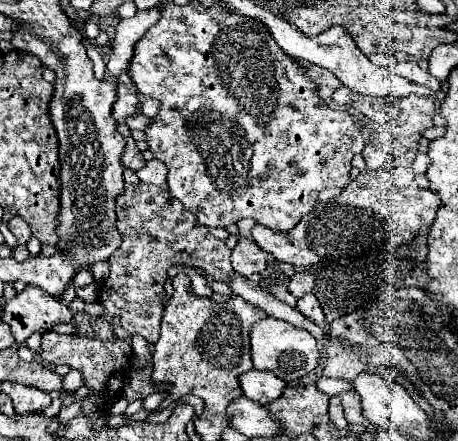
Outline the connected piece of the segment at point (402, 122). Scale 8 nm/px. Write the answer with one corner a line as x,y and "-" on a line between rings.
340,86
332,94
332,100
336,104
356,108
378,130
378,138
372,144
368,144
368,148
362,152
366,156
366,172
354,178
328,204
316,204
314,212
304,216
290,232
274,232
262,224
256,224
252,228
252,238
262,250
272,254
280,262
288,262
298,268
310,270
316,276
316,296
326,314
326,324
330,324
338,316
344,316
346,312
356,310
358,298
366,290
368,282
372,284
418,284
420,288
426,288
430,280
428,278
430,274
426,270
428,232
432,228
436,210
440,206
438,196
430,190
420,188
414,180
412,162
416,158
416,152
419,149
420,153
426,154
430,143
426,138
418,136
418,96
416,94
410,94
400,100
374,98
374,96
356,94
350,88

